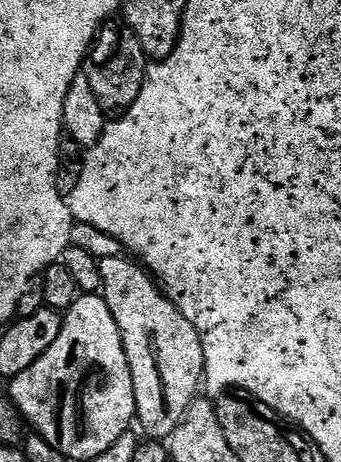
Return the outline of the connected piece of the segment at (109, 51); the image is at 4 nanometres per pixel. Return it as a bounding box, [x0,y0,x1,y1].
[82,24,150,112]

